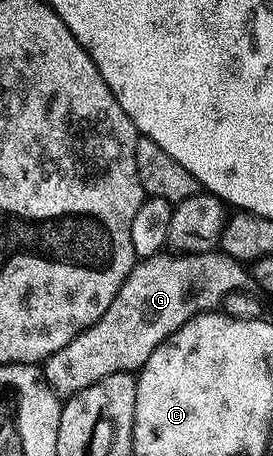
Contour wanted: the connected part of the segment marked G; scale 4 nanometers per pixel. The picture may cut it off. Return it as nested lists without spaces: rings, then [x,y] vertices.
[[[211,251],[209,253],[184,253],[181,255],[159,255],[139,260],[134,269],[124,279],[120,291],[116,291],[116,299],[108,303],[108,311],[96,319],[92,327],[80,331],[72,343],[60,347],[44,362],[46,384],[65,399],[84,391],[84,387],[92,387],[104,375],[117,373],[134,373],[142,368],[142,364],[184,323],[188,323],[196,315],[209,313],[221,306],[222,300],[233,293],[254,293],[256,286],[251,270],[245,264],[232,259],[227,253]]]

